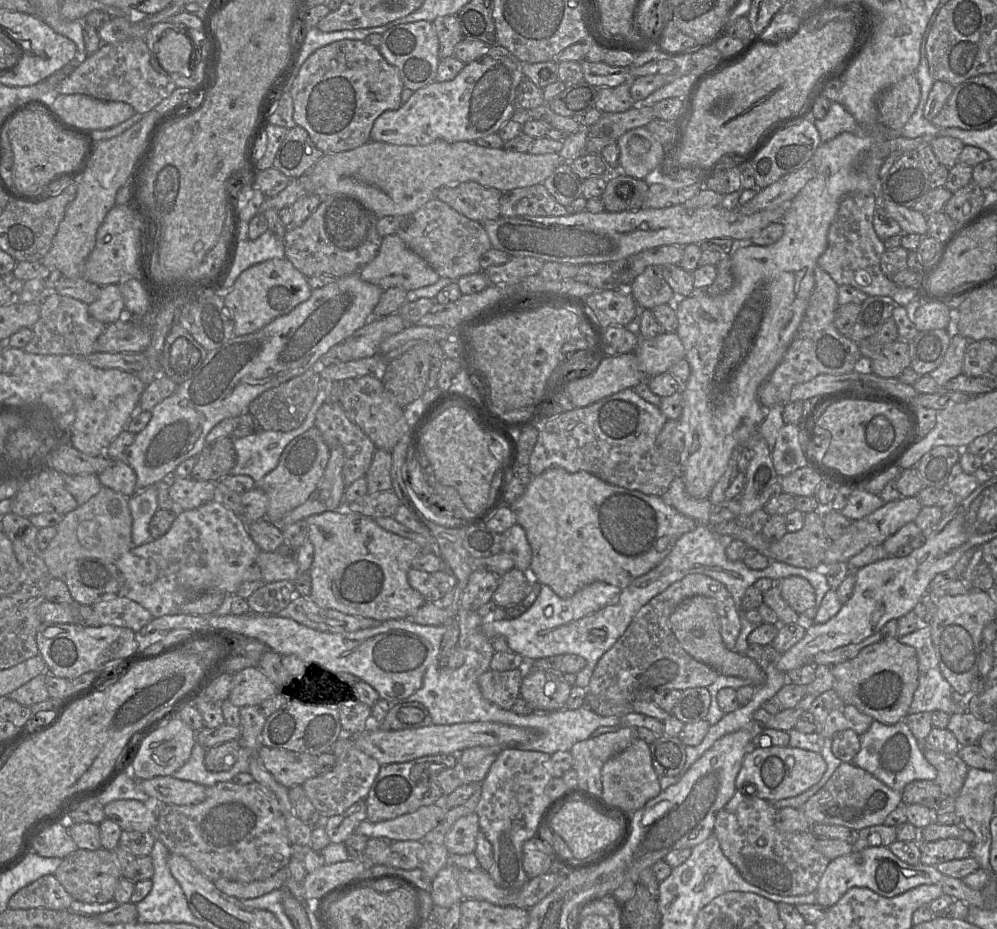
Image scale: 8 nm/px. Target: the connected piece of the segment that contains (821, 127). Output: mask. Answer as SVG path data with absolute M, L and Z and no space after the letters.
M831 101L827 115L821 120L815 119L814 124L820 133L822 143L834 139L843 132L864 135L865 131L839 101Z

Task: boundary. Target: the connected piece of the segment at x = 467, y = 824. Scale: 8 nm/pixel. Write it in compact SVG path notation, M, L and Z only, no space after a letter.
M474 812L460 817L445 837L449 854L470 854L476 848L476 835L480 831L478 815Z

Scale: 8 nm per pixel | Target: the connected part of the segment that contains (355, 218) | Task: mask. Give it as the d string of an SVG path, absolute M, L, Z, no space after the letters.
M324 196L302 225L287 228L284 238L285 257L307 278L329 275L337 279L357 273L375 258L381 246L382 237L377 231L378 219L354 197Z

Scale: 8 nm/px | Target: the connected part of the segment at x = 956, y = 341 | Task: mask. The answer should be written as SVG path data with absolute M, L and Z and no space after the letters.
M953 333L949 348L941 365L929 375L943 388L952 378L963 373L963 362L970 340L959 333Z

